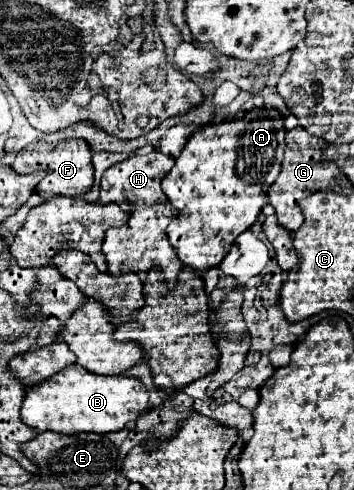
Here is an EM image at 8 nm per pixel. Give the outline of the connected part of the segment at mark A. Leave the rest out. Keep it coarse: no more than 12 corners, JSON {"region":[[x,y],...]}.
{"region":[[277,109],[207,125],[161,181],[167,237],[205,271],[281,173]]}

